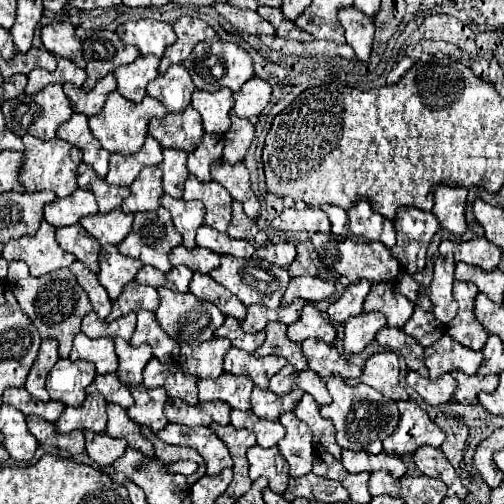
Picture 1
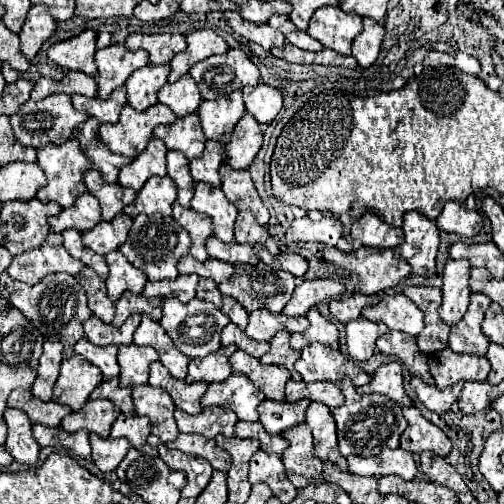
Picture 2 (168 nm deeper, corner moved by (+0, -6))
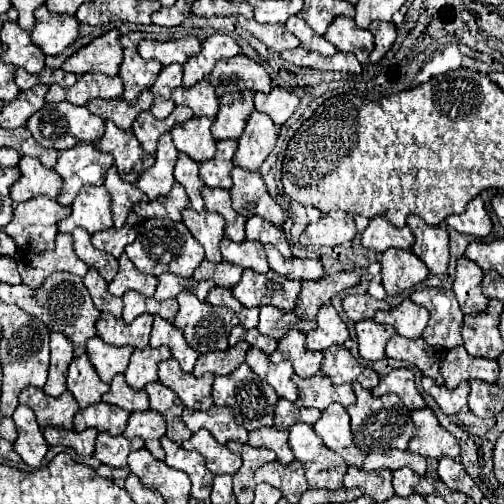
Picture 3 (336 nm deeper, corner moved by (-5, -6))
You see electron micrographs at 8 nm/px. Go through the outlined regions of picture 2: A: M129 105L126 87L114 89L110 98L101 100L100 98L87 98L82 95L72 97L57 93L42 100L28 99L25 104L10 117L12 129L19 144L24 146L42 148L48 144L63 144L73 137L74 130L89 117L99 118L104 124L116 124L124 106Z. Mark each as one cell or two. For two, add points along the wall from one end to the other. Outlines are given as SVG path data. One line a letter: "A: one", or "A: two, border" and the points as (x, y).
A: two, border (72, 97), (71, 103), (88, 117)

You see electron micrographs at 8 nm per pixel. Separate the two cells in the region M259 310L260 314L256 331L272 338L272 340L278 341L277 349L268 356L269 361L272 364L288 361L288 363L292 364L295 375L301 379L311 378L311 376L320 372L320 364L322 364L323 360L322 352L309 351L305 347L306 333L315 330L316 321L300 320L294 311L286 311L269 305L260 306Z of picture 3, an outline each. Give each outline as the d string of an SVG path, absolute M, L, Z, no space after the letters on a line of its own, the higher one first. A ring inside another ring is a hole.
M269 305L260 306L259 310L260 314L256 331L272 338L272 340L279 341L291 329L308 333L316 328L316 321L300 320L294 311L286 311Z
M297 329L288 330L287 335L280 338L277 349L269 355L272 364L288 361L292 364L295 375L301 379L311 378L320 372L322 352L309 351L305 347L306 333Z

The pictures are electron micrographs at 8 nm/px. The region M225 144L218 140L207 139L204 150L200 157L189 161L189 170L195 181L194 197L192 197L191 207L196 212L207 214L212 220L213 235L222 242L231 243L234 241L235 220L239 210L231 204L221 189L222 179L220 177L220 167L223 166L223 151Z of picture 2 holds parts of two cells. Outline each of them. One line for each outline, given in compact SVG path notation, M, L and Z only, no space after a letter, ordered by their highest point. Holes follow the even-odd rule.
M207 139L200 157L189 161L189 170L195 183L207 182L211 186L221 187L220 167L223 166L225 144L218 140Z
M207 182L195 183L191 207L209 216L216 238L227 243L234 241L235 220L239 210L227 200L221 187L211 186Z

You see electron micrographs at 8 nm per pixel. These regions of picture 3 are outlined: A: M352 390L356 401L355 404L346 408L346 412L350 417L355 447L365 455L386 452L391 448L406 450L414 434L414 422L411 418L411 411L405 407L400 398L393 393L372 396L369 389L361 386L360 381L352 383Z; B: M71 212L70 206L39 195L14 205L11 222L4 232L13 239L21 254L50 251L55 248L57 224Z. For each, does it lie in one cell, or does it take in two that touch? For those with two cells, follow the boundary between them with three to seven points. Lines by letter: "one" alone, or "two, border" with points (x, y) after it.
A: one
B: one

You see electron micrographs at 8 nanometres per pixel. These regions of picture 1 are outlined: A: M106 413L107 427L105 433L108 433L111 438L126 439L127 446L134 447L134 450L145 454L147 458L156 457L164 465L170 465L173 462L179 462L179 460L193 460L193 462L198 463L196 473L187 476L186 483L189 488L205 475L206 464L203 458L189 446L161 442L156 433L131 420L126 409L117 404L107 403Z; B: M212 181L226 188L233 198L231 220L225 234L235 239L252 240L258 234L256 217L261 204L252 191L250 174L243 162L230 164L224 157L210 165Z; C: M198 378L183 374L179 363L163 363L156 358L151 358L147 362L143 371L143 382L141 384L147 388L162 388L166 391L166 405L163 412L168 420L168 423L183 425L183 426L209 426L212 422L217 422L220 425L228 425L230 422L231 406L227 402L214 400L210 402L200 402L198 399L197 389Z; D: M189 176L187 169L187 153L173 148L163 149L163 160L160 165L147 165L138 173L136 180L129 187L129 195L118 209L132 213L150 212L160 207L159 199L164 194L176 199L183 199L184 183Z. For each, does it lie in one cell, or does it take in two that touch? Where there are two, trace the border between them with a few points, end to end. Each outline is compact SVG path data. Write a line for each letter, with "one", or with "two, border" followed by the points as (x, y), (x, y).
A: two, border (141, 427), (141, 434), (152, 446), (155, 456)
B: two, border (233, 200), (236, 199), (241, 204), (242, 210), (248, 216), (255, 219)
C: two, border (169, 397), (178, 397), (190, 405), (199, 401)
D: two, border (159, 165), (161, 187), (165, 193)

